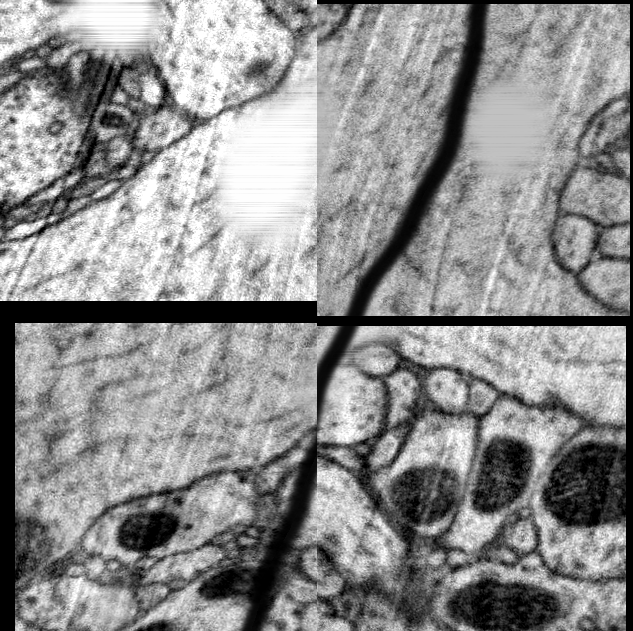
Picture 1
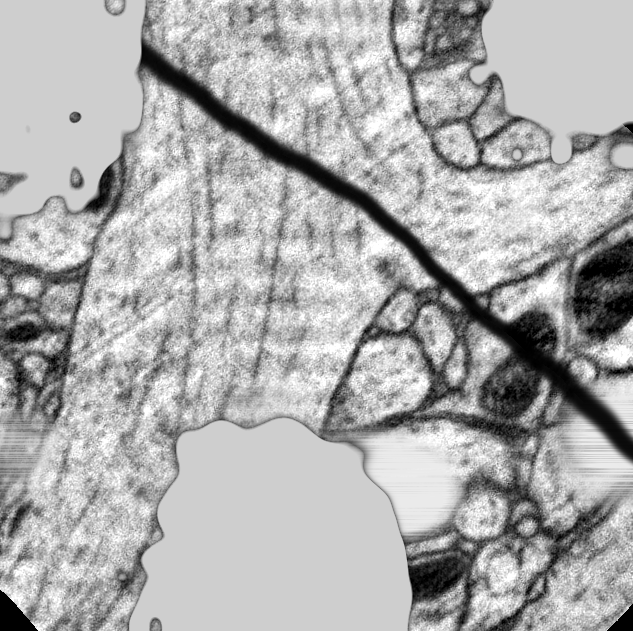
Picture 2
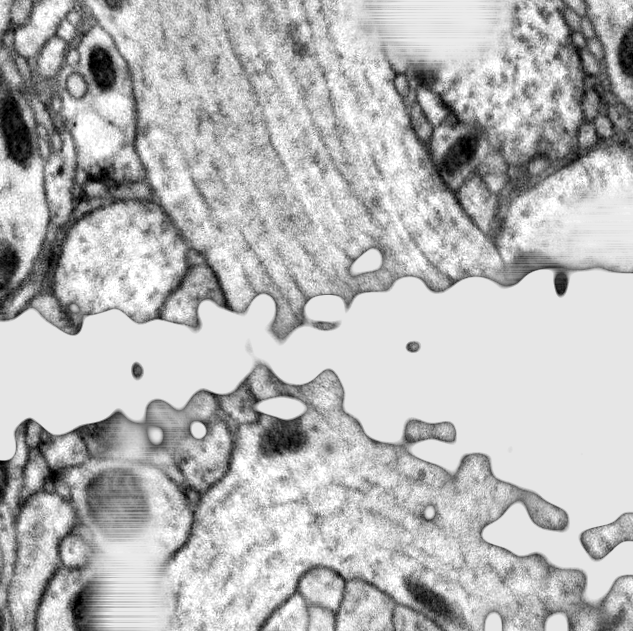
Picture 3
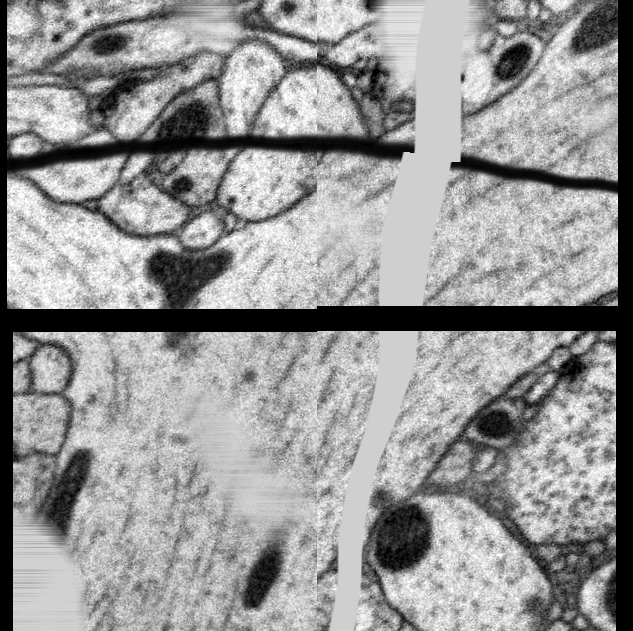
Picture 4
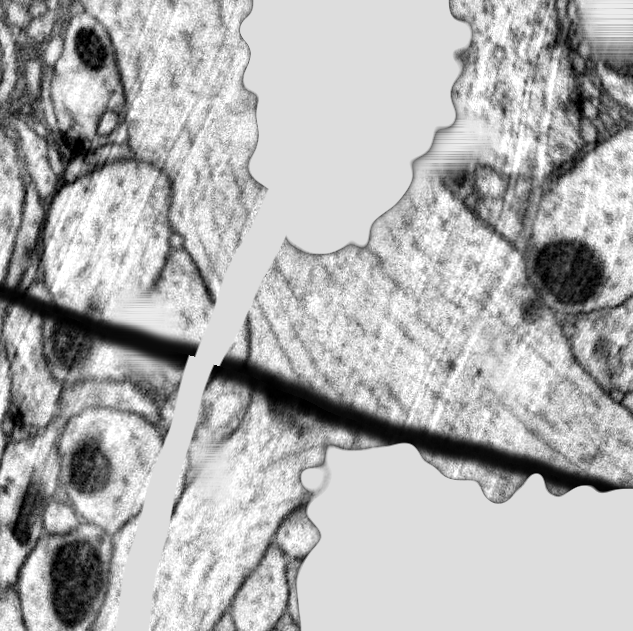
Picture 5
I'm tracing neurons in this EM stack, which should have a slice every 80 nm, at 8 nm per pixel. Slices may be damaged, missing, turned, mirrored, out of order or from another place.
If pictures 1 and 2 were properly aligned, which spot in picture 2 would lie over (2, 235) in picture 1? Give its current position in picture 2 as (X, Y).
(7, 499)

